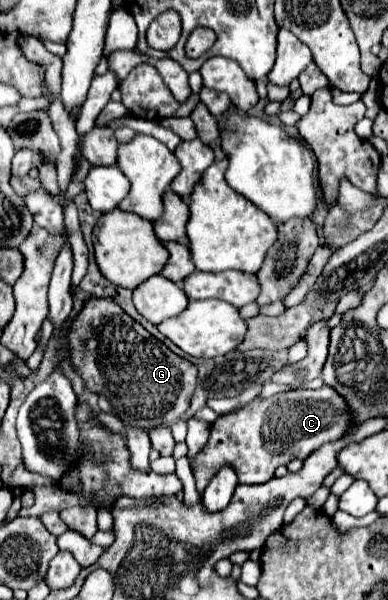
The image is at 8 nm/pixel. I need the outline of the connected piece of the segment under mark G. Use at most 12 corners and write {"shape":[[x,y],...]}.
{"shape":[[112,301],[68,329],[86,387],[126,421],[170,427],[196,367]]}

